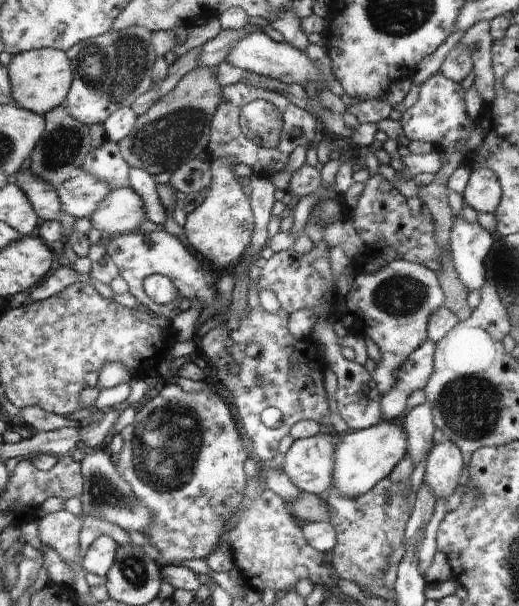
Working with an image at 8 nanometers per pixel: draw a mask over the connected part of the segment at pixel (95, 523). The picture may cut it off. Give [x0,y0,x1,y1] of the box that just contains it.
[79,513,131,557]

